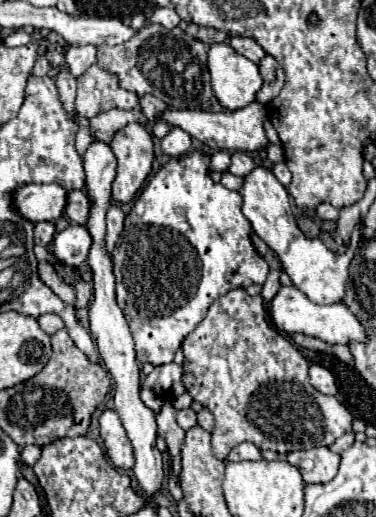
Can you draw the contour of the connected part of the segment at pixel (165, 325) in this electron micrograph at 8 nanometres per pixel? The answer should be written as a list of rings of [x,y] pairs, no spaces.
[[[202,150],[190,152],[182,158],[172,158],[142,190],[132,212],[126,216],[124,234],[112,252],[116,302],[128,318],[130,332],[136,344],[136,358],[152,362],[154,366],[174,360],[176,350],[184,338],[208,314],[210,304],[234,288],[248,288],[250,284],[264,284],[268,276],[266,260],[250,242],[250,222],[240,210],[240,194],[214,184],[208,170],[210,156]]]

